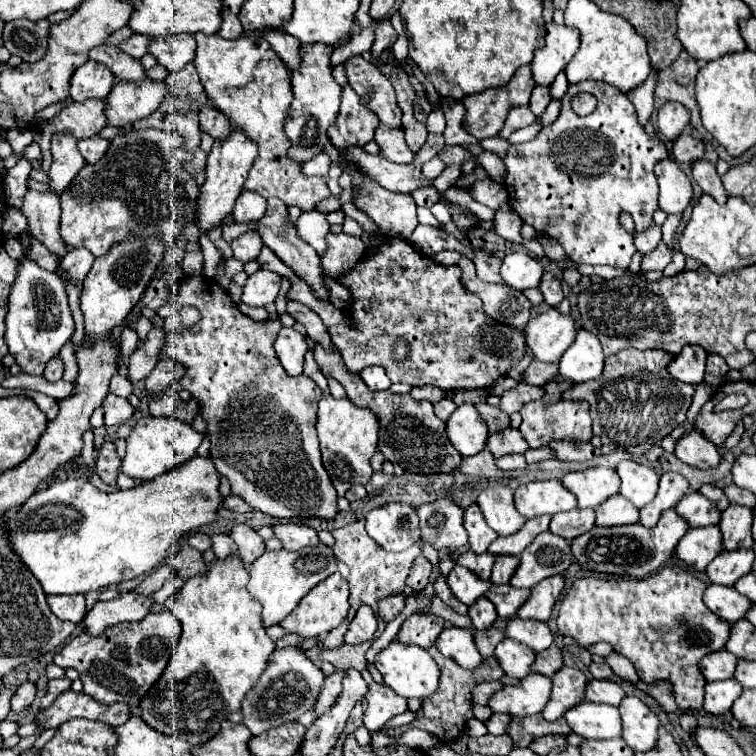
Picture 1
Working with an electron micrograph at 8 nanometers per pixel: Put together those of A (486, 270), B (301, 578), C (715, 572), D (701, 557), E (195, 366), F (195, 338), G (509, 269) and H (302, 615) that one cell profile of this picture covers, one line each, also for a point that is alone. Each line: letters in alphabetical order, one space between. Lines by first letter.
A
B
C
D
E F
G
H

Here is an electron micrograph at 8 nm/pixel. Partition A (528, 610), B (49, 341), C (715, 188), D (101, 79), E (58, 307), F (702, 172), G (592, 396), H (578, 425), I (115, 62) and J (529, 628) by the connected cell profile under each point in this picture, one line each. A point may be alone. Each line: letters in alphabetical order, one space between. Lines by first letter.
A
B E
C F
D
G
H
I
J

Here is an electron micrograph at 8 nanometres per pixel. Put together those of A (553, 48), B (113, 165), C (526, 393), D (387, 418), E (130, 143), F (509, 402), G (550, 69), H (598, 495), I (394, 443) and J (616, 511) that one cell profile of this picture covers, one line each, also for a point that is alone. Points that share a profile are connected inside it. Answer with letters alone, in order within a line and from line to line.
A G
B E
C F
D I
H
J

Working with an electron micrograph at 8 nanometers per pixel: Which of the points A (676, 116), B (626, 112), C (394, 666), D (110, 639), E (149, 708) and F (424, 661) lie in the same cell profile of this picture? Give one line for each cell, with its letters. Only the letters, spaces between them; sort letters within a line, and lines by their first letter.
A
B
C F
D
E

